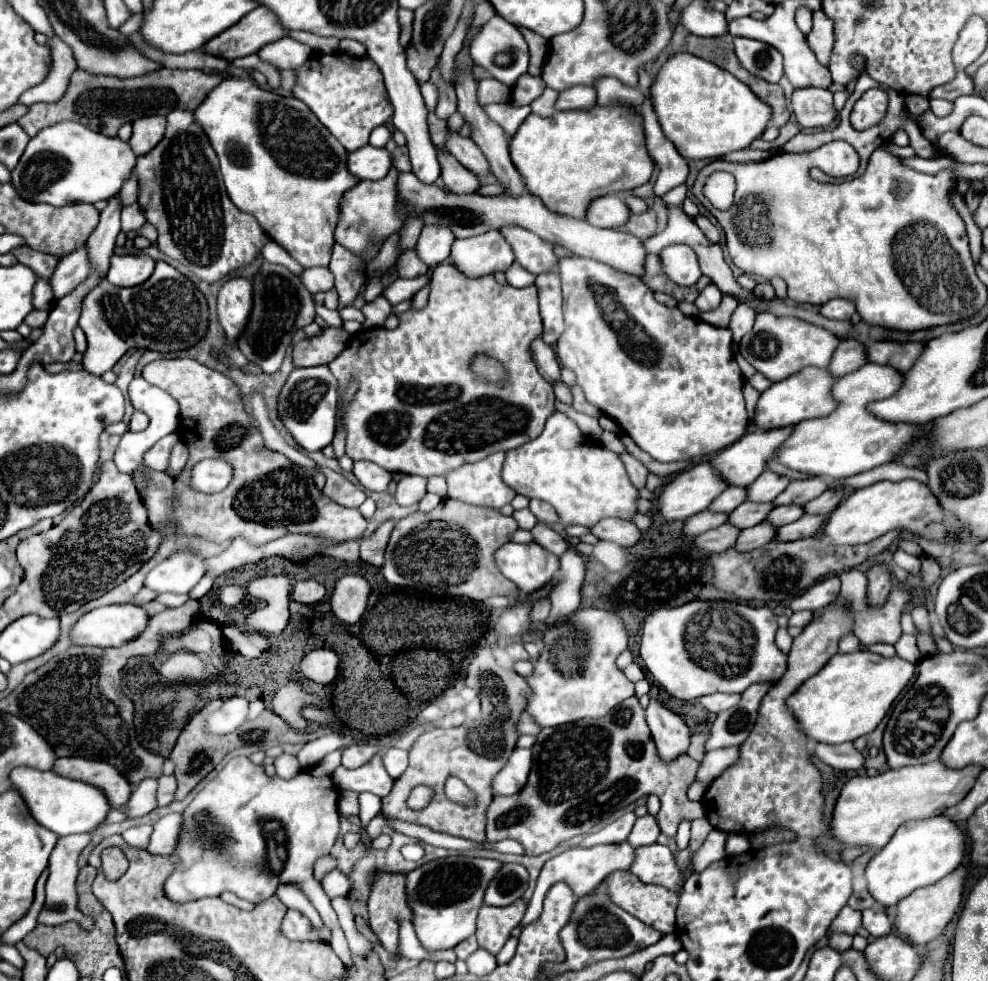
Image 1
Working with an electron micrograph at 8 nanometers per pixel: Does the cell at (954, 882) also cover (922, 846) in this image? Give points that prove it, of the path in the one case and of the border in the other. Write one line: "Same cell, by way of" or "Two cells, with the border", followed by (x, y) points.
Two cells, with the border (912, 894), (918, 888), (925, 888), (936, 884), (936, 882), (945, 878), (950, 872), (953, 872), (966, 861)

